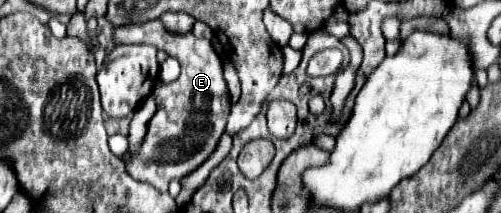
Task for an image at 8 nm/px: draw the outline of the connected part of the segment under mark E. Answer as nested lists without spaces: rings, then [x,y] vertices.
[[[151,20],[135,26],[113,28],[115,44],[155,44],[181,64],[181,76],[175,82],[157,86],[157,112],[147,126],[145,140],[135,158],[127,158],[127,172],[139,182],[153,184],[157,190],[167,190],[173,178],[183,178],[203,164],[217,148],[225,122],[231,112],[229,90],[223,78],[221,58],[205,38],[195,38],[191,32],[175,34],[163,28],[161,20]]]

